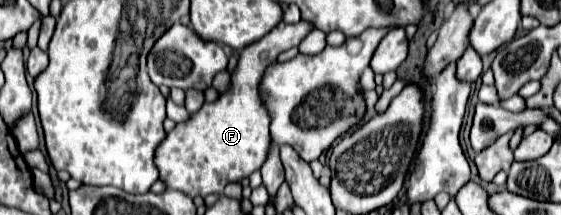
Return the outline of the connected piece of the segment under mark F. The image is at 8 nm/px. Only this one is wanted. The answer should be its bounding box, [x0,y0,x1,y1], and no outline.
[155,20,315,196]

